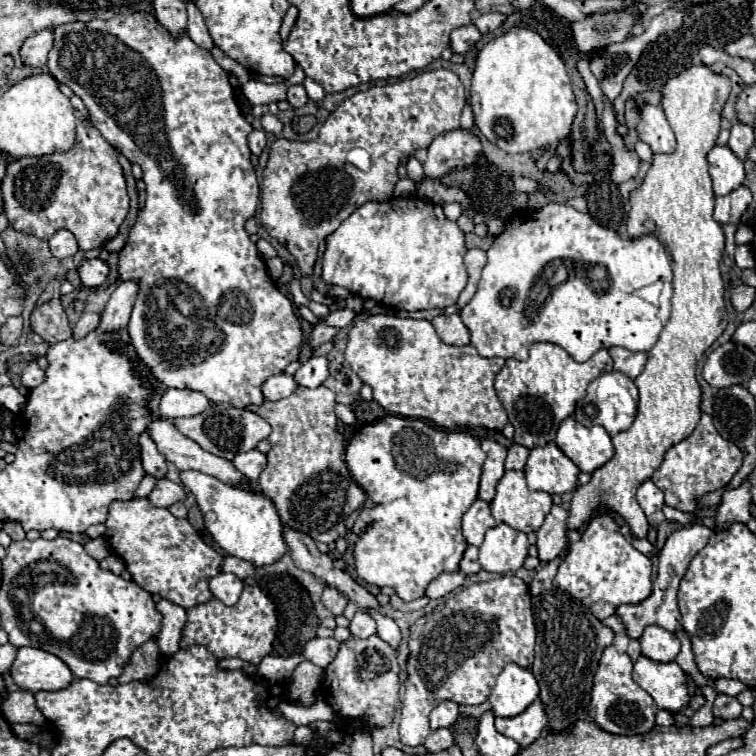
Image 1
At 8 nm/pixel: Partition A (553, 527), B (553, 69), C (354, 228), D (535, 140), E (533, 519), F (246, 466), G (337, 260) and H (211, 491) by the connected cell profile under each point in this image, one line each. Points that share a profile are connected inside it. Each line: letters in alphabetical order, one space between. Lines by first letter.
A
B D
C G
E
F
H

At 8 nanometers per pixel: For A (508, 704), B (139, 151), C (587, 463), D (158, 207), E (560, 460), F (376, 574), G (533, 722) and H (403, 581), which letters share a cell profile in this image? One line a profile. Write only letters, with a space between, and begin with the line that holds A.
A
B D
C
E
F H
G

